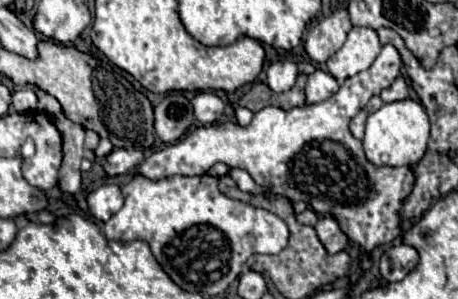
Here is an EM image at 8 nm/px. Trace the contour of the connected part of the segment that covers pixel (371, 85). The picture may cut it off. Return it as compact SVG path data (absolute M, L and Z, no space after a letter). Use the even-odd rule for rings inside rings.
M386 44L374 64L354 78L348 78L332 98L290 110L266 106L254 114L248 126L240 126L238 122L198 126L174 144L152 152L136 166L134 174L142 174L150 180L200 176L216 162L222 162L230 168L246 170L258 184L274 188L276 194L292 202L306 202L316 214L334 216L342 232L364 250L390 244L402 234L400 212L404 200L412 192L414 170L410 166L390 168L368 162L362 142L350 134L348 122L374 94L380 94L392 84L400 68L402 60L398 50Z

